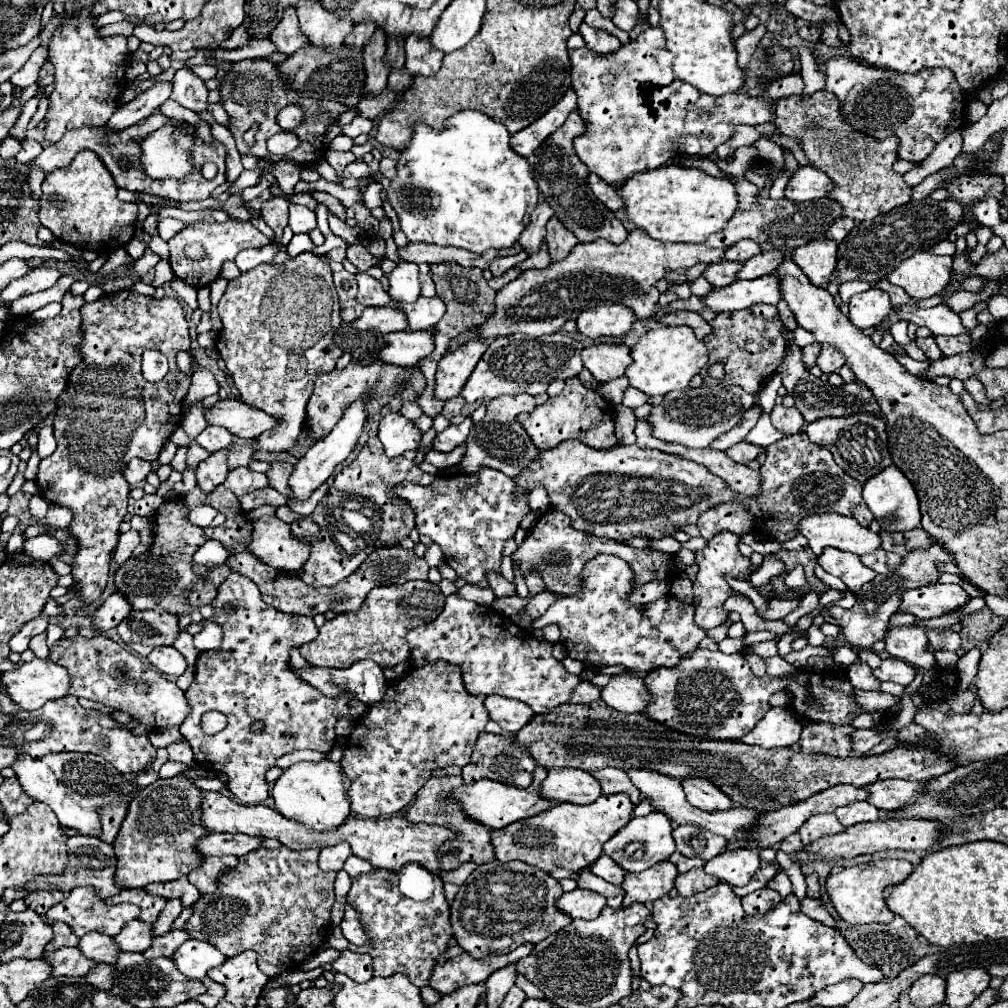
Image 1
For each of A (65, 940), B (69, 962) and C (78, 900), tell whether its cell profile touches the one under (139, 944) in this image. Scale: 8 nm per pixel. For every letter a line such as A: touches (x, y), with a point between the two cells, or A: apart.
A: apart
B: apart
C: touches (125, 924)

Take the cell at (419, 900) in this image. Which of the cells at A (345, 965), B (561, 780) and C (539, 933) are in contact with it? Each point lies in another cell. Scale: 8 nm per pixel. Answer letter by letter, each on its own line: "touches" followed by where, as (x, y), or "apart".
A: touches (371, 963)
B: apart
C: touches (449, 921)

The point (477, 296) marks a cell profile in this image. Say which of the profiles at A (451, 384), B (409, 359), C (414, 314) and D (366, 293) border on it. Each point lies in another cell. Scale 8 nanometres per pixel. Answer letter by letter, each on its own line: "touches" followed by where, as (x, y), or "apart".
A: touches (435, 380)
B: touches (434, 345)
C: touches (445, 309)
D: apart

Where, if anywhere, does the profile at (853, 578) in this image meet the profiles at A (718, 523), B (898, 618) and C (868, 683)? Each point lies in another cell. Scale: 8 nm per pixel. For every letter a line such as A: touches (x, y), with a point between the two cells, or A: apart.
A: apart
B: apart
C: apart

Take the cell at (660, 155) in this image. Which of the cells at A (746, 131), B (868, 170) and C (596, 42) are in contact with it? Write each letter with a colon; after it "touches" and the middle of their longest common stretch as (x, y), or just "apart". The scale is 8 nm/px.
A: touches (732, 132)
B: touches (787, 97)
C: touches (602, 54)

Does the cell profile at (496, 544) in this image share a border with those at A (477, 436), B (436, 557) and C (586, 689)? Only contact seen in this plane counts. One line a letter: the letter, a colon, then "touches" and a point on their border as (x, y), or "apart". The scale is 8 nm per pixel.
A: touches (487, 467)
B: touches (440, 549)
C: apart

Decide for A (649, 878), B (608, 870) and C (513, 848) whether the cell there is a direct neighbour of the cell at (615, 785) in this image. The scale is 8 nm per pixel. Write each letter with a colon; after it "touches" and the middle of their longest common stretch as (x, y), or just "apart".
A: apart
B: apart
C: touches (619, 793)

